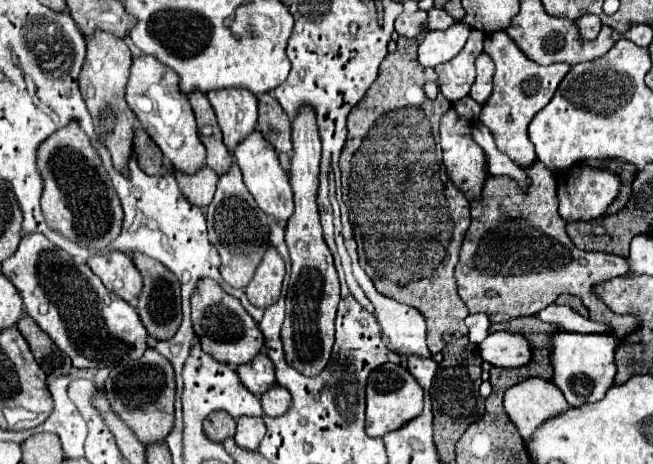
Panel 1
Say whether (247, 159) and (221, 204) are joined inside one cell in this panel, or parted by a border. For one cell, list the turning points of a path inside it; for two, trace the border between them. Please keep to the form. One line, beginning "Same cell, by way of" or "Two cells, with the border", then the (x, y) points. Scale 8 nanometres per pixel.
Two cells, with the border (234, 161), (240, 166), (244, 183), (252, 194), (254, 201), (271, 219)

